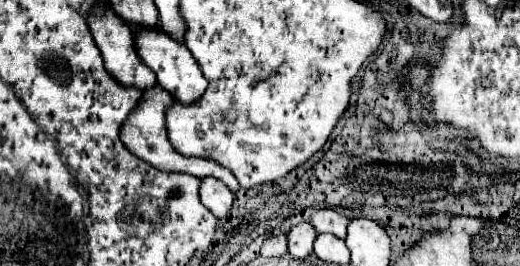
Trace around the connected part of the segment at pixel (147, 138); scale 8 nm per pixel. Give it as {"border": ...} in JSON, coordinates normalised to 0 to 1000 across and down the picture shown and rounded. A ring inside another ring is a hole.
{"border":[[[308,320],[292,327],[292,342],[277,342],[273,357],[273,380],[269,380],[269,402],[246,440],[246,462],[238,462],[235,492],[231,492],[231,523],[242,538],[242,553],[269,598],[277,598],[281,613],[288,613],[292,628],[308,635],[308,643],[323,643],[323,650],[365,650],[365,658],[377,658],[377,665],[415,665],[423,673],[442,718],[458,718],[462,695],[454,680],[454,665],[435,635],[435,628],[423,628],[400,598],[362,598],[362,590],[350,590],[323,530],[323,508],[319,508],[319,417],[335,395],[335,372],[331,357],[323,357],[323,342],[315,342]]]}

